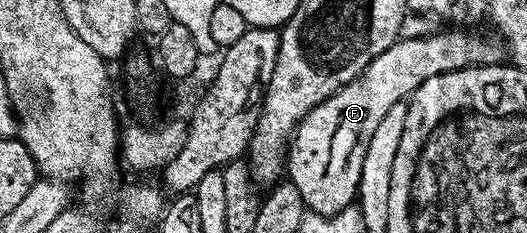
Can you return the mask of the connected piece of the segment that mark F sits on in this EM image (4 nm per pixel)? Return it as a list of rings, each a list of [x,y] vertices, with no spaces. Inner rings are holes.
[[[448,29],[437,30],[435,35],[423,35],[421,39],[400,39],[386,53],[374,57],[370,65],[354,81],[338,89],[326,101],[322,101],[311,111],[292,132],[286,156],[286,175],[292,184],[302,193],[305,208],[314,215],[336,215],[342,209],[357,202],[358,181],[362,177],[362,161],[366,157],[366,145],[370,145],[370,136],[374,128],[382,121],[382,116],[393,105],[405,102],[412,92],[417,91],[430,77],[460,71],[463,67],[487,67],[501,62],[506,55],[506,47],[495,34],[475,35],[475,30]]]

